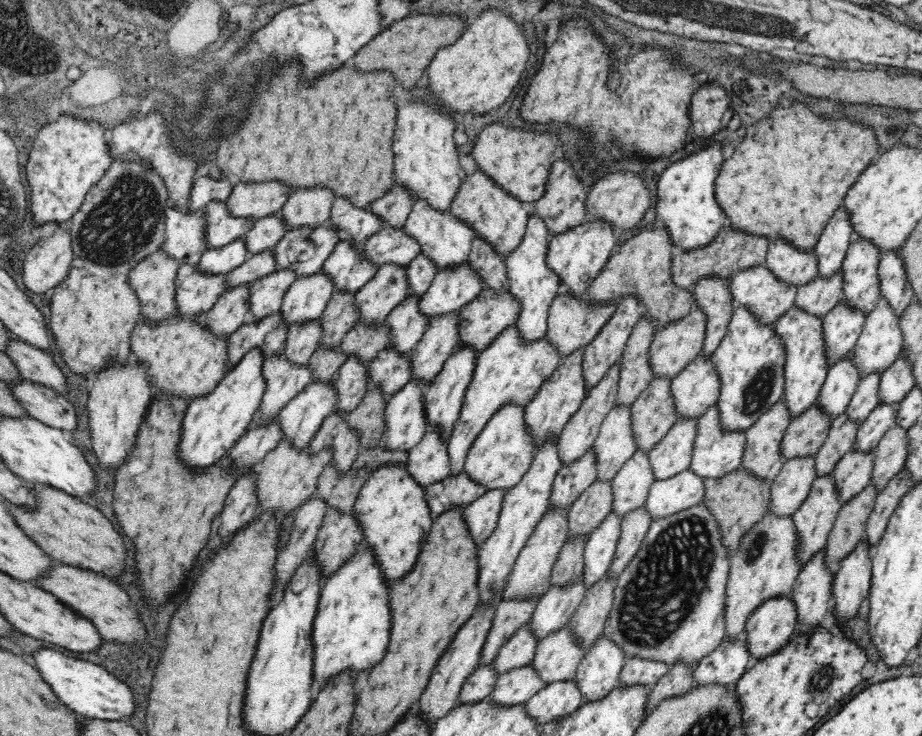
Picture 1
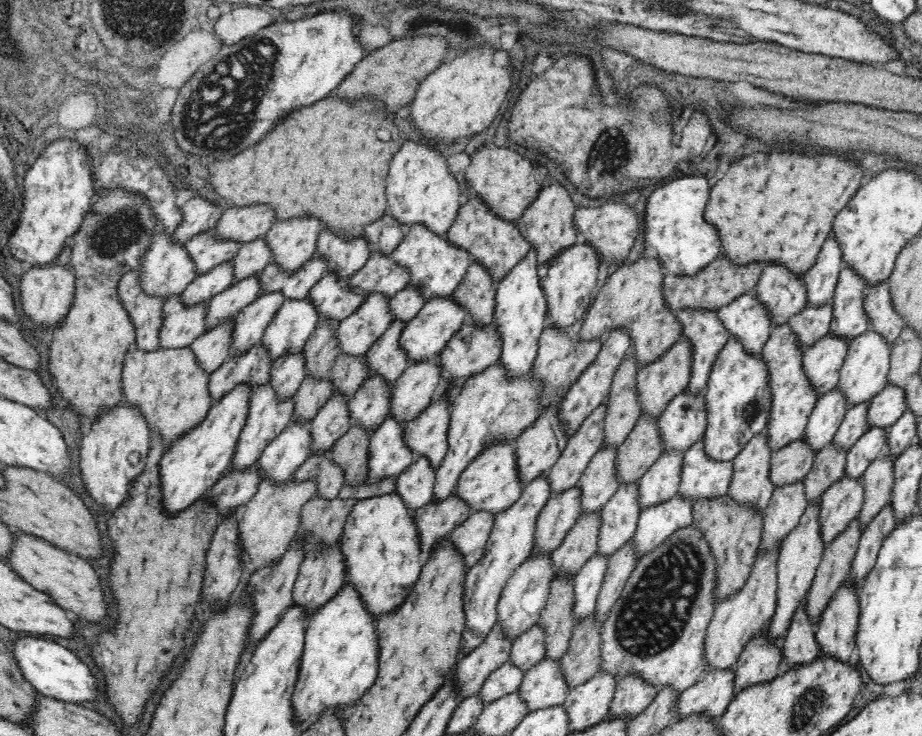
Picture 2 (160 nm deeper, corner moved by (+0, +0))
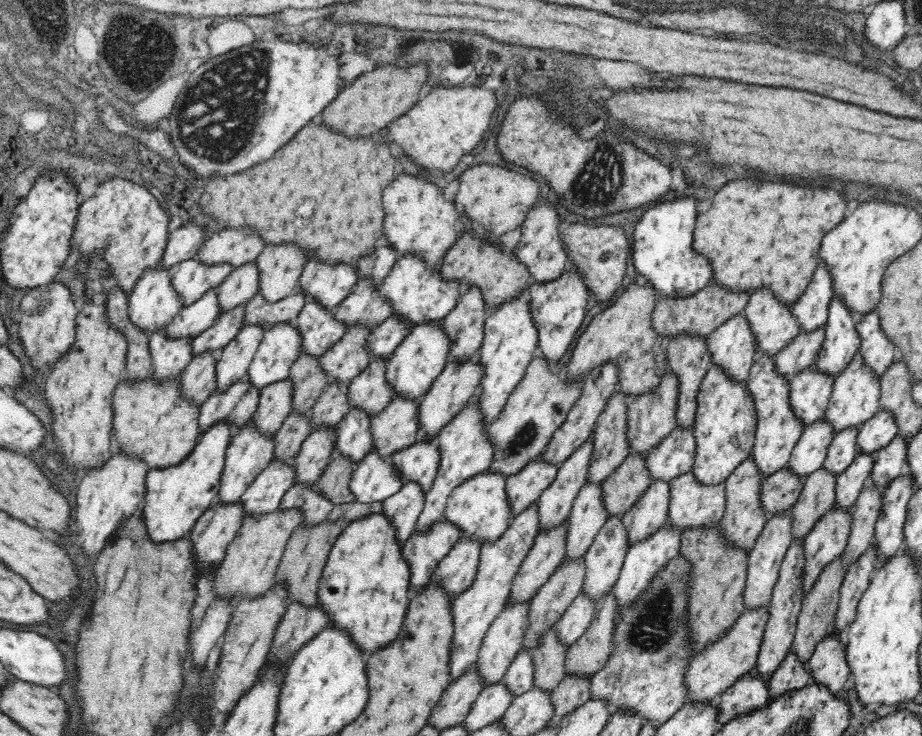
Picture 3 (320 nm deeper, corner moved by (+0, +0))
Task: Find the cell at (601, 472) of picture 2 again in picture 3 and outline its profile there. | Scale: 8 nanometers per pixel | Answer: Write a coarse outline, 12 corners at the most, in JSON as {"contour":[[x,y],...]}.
{"contour":[[585,483],[567,521],[568,561],[584,559],[607,522],[598,483]]}

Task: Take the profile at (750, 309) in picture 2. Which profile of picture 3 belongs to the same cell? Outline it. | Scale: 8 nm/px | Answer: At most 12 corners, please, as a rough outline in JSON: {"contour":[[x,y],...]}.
{"contour":[[745,314],[706,340],[711,365],[746,382],[756,343]]}

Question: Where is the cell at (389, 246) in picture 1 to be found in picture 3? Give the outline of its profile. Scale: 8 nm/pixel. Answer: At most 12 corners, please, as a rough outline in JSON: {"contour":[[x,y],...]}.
{"contour":[[368,279],[332,309],[335,322],[366,327],[386,322],[390,303]]}

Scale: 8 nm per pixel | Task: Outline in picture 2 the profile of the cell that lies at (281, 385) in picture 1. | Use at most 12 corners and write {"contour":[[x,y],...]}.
{"contour":[[269,382],[251,392],[232,473],[256,466],[287,428],[292,400]]}

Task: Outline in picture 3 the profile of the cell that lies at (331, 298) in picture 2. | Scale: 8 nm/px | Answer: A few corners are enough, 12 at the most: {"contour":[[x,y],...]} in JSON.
{"contour":[[308,300],[294,322],[300,355],[318,359],[343,337],[347,326],[332,310]]}

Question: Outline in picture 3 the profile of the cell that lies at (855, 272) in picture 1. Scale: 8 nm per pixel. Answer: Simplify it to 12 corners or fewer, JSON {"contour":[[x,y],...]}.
{"contour":[[833,297],[811,366],[835,380],[858,353],[856,319]]}

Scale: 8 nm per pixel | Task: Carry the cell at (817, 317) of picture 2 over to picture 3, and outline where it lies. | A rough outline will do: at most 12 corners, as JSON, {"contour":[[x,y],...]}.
{"contour":[[825,327],[800,332],[773,359],[776,373],[790,380],[812,366]]}

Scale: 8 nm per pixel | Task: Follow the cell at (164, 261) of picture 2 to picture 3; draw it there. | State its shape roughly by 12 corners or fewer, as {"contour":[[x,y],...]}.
{"contour":[[146,271],[129,296],[130,323],[148,336],[181,309],[171,274]]}

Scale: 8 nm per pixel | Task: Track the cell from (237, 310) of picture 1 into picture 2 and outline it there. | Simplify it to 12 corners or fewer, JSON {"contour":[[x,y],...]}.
{"contour":[[233,322],[205,331],[189,347],[210,376],[230,356]]}

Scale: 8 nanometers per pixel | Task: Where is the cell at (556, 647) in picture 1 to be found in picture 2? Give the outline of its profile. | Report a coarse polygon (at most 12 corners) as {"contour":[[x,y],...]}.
{"contour":[[542,659],[517,693],[527,715],[563,705],[568,691],[560,662]]}

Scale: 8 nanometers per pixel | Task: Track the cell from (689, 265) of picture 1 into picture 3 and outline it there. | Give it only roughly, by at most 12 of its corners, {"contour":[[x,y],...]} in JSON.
{"contour":[[710,282],[683,299],[657,297],[652,328],[708,340],[745,312],[750,293]]}

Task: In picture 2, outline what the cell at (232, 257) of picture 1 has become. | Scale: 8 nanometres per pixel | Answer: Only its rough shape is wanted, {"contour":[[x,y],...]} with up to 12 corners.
{"contour":[[232,262],[195,277],[182,307],[208,306],[234,282]]}

